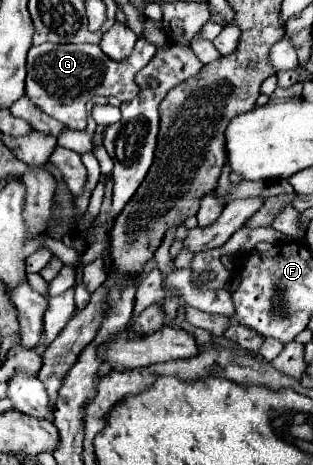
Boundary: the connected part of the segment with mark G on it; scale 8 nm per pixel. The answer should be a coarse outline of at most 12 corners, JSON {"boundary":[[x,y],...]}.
{"boundary":[[45,42],[27,54],[25,92],[69,128],[93,96],[129,102],[155,46],[123,62],[95,44]]}

